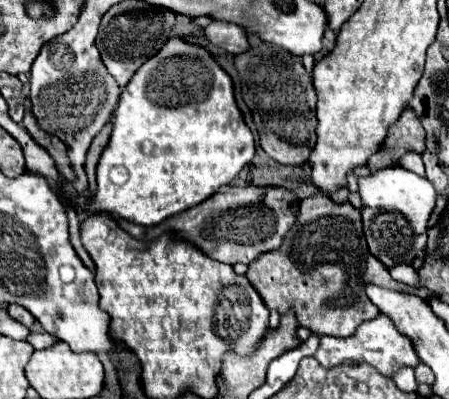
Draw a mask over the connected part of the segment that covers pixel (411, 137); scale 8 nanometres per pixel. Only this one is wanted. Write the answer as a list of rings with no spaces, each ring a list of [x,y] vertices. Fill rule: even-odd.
[[[404,109],[402,115],[398,117],[398,121],[390,127],[382,147],[370,157],[368,167],[370,171],[374,169],[382,169],[388,165],[398,165],[398,159],[406,153],[406,151],[424,151],[424,129],[422,123],[418,121],[418,115],[412,113],[412,109]]]

